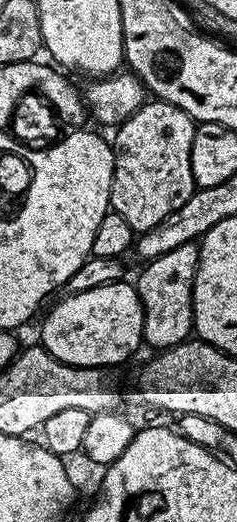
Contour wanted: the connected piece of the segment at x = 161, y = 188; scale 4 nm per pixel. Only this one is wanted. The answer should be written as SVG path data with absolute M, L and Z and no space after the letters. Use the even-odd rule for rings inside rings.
M153 97L124 119L116 131L117 136L111 139L113 180L109 205L133 232L149 231L193 195L191 141L197 132L195 120L183 109Z

